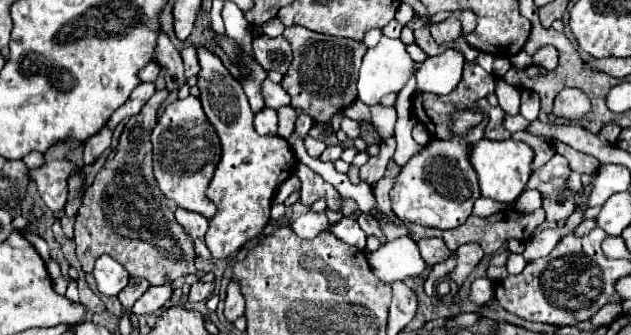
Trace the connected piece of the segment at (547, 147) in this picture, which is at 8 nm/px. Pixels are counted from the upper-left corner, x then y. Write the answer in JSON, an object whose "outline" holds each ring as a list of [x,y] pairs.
{"outline":[[[514,132],[512,140],[522,140],[534,150],[534,162],[532,162],[534,168],[544,166],[556,154],[554,142],[548,140],[548,138],[540,138],[540,136],[534,136],[534,134],[528,134],[528,132]]]}

